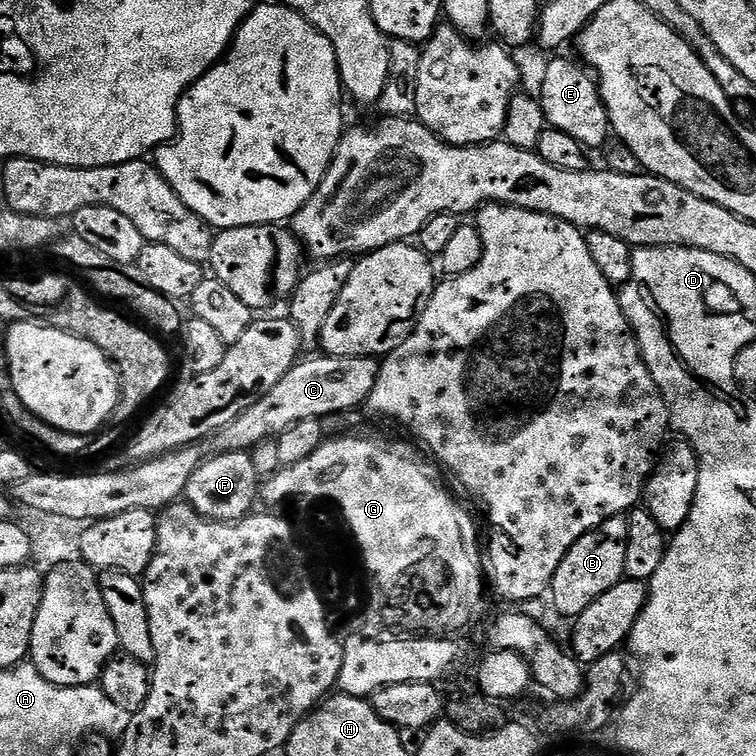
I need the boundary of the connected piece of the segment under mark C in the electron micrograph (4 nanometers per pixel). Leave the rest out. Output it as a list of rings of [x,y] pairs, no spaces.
[[[317,354],[313,360],[301,359],[250,410],[238,414],[230,426],[222,426],[210,437],[211,451],[246,452],[256,448],[264,440],[275,440],[290,426],[307,420],[323,421],[324,416],[336,416],[339,412],[348,412],[351,408],[363,405],[368,395],[374,390],[374,382],[378,378],[379,363],[371,356],[325,356]]]

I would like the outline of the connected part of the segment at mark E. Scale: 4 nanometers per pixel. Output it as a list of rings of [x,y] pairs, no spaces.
[[[560,56],[545,66],[538,99],[547,127],[562,130],[562,134],[570,134],[570,138],[583,144],[585,149],[600,150],[610,139],[608,111],[600,96],[600,85],[597,84],[595,75],[583,63],[573,60]]]

